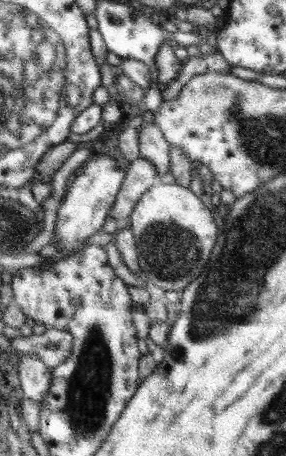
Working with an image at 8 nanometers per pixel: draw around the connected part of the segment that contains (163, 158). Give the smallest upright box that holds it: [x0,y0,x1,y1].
[138,123,171,177]

